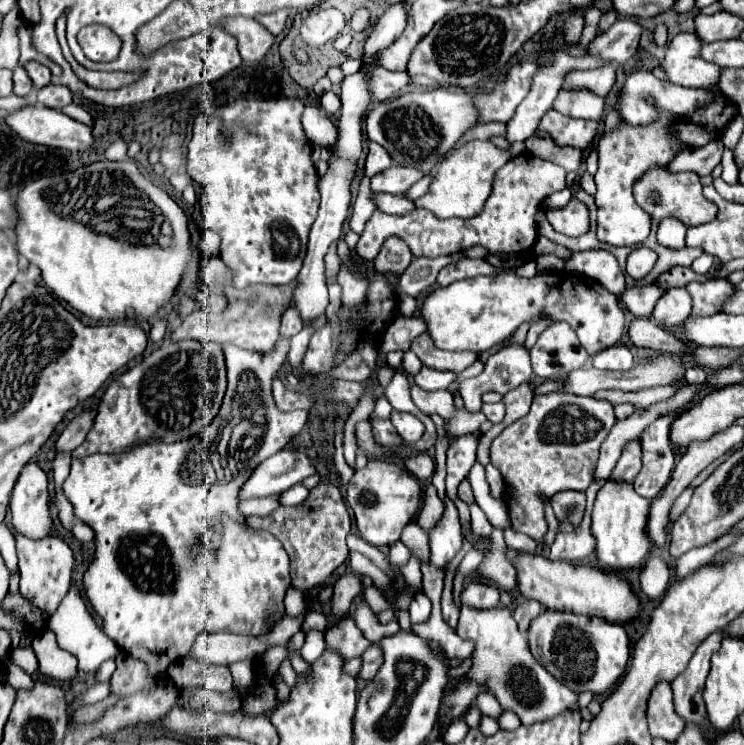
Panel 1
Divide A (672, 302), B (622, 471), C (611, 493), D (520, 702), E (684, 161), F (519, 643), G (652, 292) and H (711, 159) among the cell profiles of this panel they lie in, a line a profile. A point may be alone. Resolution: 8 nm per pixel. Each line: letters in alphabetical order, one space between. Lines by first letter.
A
B
C
D F
E H
G

